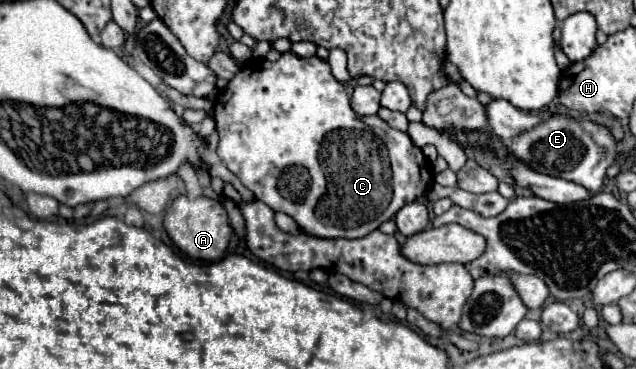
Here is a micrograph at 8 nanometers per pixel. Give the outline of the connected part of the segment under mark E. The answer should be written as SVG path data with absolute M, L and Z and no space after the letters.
M552 115L546 121L540 121L534 129L524 131L512 139L510 151L516 161L522 161L526 167L546 173L552 177L560 177L572 183L586 187L590 193L598 193L604 185L606 169L616 163L616 139L606 125L588 121L588 119L572 119L566 115Z

